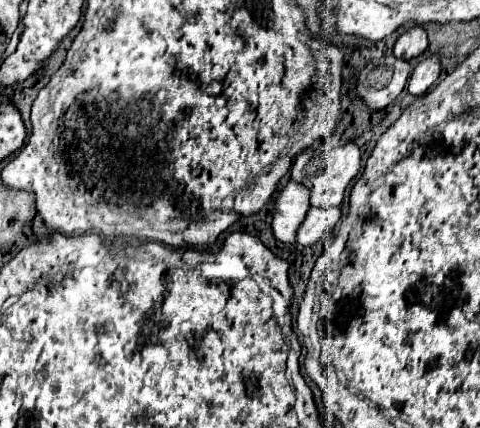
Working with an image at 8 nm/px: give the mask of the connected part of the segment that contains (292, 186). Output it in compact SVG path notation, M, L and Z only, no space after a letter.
M289 181L277 195L275 195L275 215L273 215L273 233L283 243L295 241L295 229L303 223L309 205L307 187L299 185L297 181Z

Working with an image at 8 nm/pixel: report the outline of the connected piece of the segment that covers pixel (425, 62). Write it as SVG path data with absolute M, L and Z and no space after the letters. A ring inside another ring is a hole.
M437 57L421 59L421 63L413 69L413 75L409 79L409 85L407 85L409 93L415 97L421 97L423 93L427 93L437 81L439 73L441 73L441 63Z

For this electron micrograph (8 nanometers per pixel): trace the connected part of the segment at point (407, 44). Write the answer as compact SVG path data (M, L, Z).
M415 25L411 27L409 31L405 31L397 43L395 43L395 57L401 57L401 59L415 59L419 55L423 55L427 51L427 33L421 25Z

